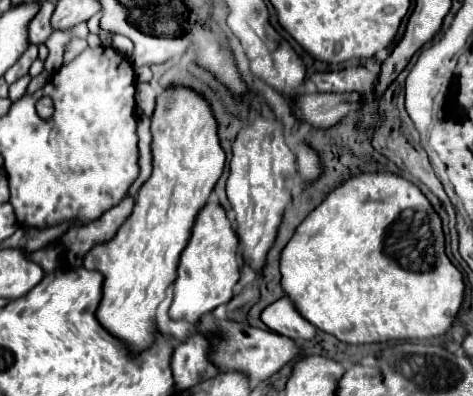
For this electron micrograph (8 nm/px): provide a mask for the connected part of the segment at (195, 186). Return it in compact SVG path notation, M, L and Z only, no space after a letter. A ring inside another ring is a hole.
M170 85L164 93L156 97L156 107L150 119L150 133L152 133L152 175L140 187L136 195L136 203L128 219L120 225L112 239L104 243L96 243L84 255L84 267L100 271L104 279L104 297L98 307L98 321L116 337L120 337L132 351L142 351L150 347L156 331L156 307L166 295L166 287L176 277L178 255L182 247L186 247L186 239L190 237L192 225L196 221L198 211L202 205L208 203L208 195L214 189L218 177L224 169L224 149L220 147L218 139L218 121L212 113L210 103L206 97L192 87L186 85Z

